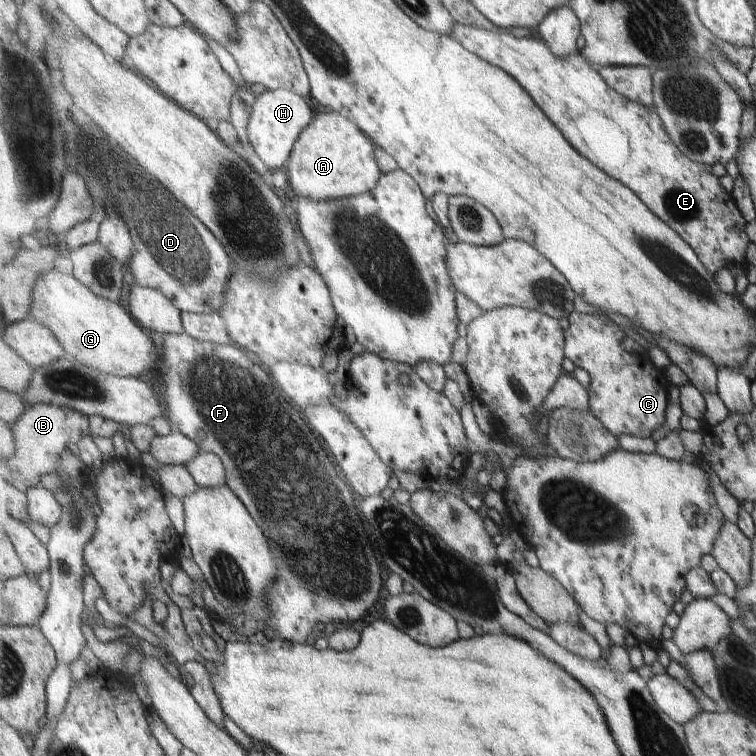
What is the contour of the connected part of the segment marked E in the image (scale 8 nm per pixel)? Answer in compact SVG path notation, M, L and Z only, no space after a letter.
M457 22L451 36L459 39L467 50L473 51L475 54L478 54L481 58L484 58L487 62L491 62L491 64L494 64L495 66L501 66L503 70L508 71L511 76L514 76L521 83L521 86L524 86L525 90L529 91L529 94L532 95L532 97L537 101L537 104L545 111L545 114L548 114L551 122L557 126L557 128L561 131L561 134L564 134L566 139L577 150L579 150L583 156L587 157L591 162L593 162L593 164L601 167L613 178L625 183L625 186L628 186L631 190L633 190L633 192L637 194L637 196L655 214L657 214L657 216L660 216L665 222L668 222L669 226L672 226L673 230L676 230L693 247L693 250L697 251L697 256L699 256L701 262L707 267L707 270L709 270L711 274L716 276L722 268L727 267L727 265L731 263L735 264L741 259L741 255L745 252L745 250L747 250L747 246L751 244L751 240L749 240L749 236L747 236L747 230L745 230L745 228L747 228L748 220L743 218L743 216L739 213L739 208L735 207L735 203L733 203L734 196L731 192L727 192L727 190L725 190L725 186L721 184L720 176L713 174L712 171L709 172L709 170L707 170L707 166L703 163L695 162L679 150L679 147L673 142L668 130L665 128L660 114L657 114L655 109L629 100L621 95L619 91L616 91L613 87L610 87L608 82L604 81L604 78L600 75L600 72L598 72L596 67L591 63L588 64L587 60L583 60L583 56L581 56L580 52L572 54L570 57L564 59L554 55L551 47L540 36L538 36L538 38L515 36L515 34L511 34L503 28L500 28L499 31L487 30L486 28L481 27L460 25Z

